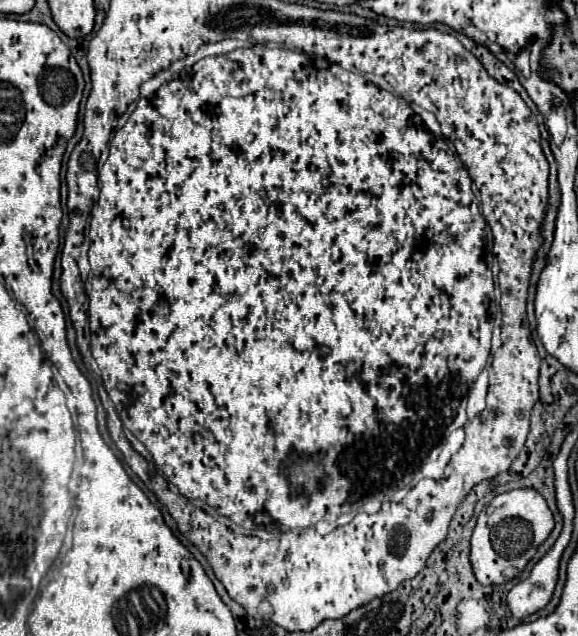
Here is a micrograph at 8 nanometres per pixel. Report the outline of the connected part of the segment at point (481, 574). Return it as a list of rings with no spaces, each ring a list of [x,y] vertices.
[[[519,488],[495,496],[479,514],[471,536],[471,564],[475,578],[487,586],[503,584],[519,576],[553,528],[553,514],[535,488]]]

